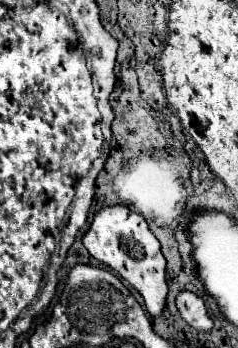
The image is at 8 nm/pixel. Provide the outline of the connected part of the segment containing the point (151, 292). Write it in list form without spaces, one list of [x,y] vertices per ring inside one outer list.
[[[123,205],[101,209],[95,215],[89,231],[85,233],[83,245],[87,247],[91,257],[113,269],[119,277],[129,281],[141,293],[141,297],[145,299],[147,313],[151,317],[163,315],[167,291],[169,291],[165,277],[165,257],[161,253],[161,245],[157,237],[151,233],[147,221],[141,215],[129,211]]]

